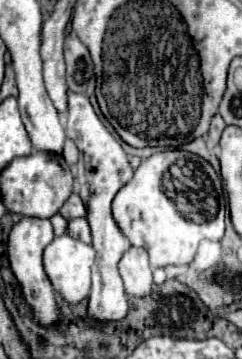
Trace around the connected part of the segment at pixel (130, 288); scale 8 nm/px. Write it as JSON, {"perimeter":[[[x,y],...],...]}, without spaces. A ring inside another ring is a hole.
{"perimeter":[[[130,248],[120,264],[120,276],[124,280],[126,294],[130,296],[148,296],[152,290],[152,268],[144,248]]]}

